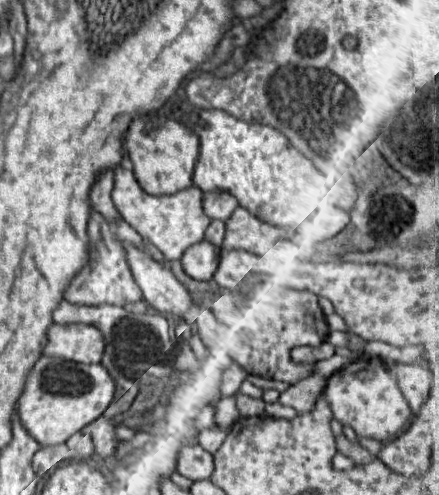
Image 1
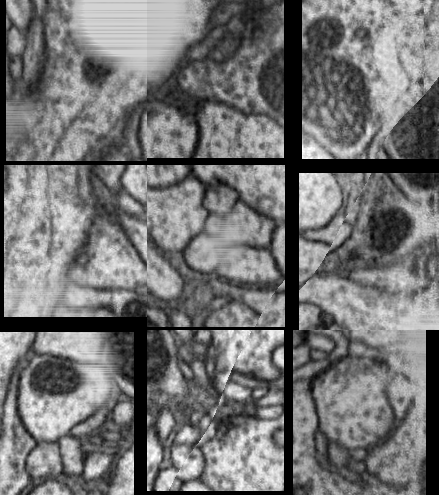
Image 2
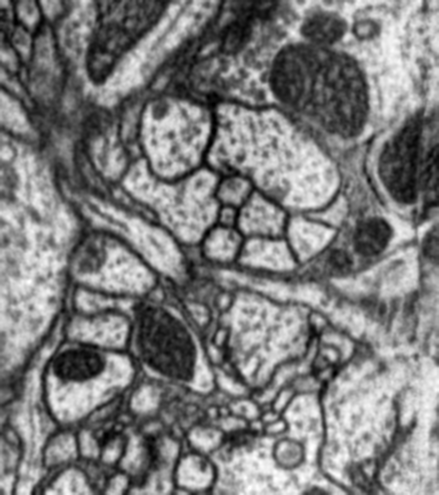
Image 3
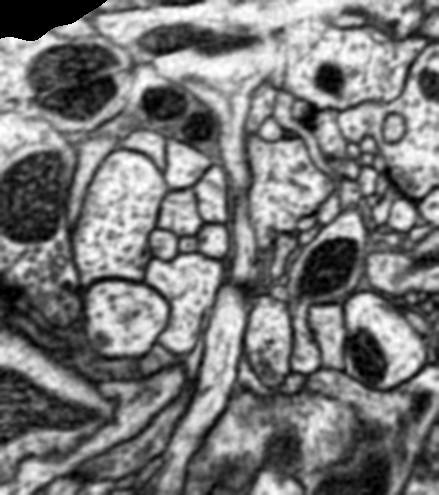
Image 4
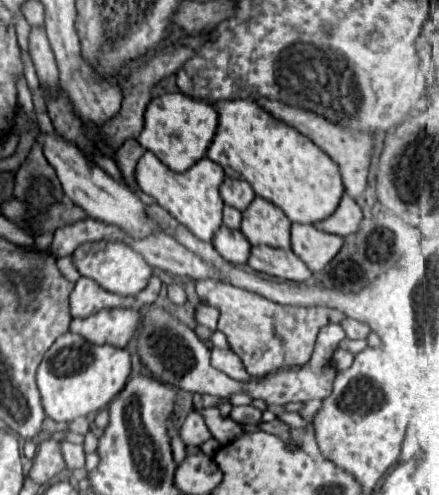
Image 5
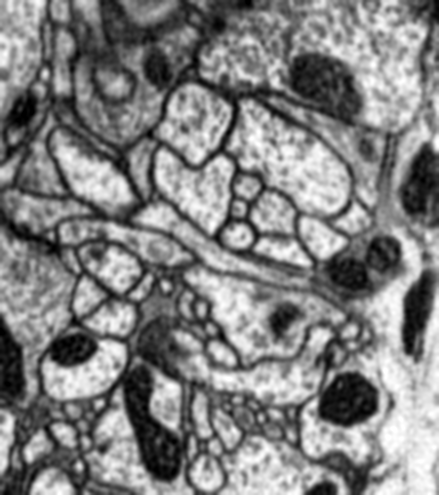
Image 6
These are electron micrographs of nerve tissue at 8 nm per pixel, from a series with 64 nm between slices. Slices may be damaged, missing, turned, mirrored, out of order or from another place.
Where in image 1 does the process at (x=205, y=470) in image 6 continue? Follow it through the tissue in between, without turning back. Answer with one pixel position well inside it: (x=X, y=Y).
(x=196, y=464)

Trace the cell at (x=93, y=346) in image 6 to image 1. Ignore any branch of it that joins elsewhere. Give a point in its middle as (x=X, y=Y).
(x=61, y=398)

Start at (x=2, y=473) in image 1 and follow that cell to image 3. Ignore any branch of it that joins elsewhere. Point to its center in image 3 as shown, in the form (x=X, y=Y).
(x=29, y=417)

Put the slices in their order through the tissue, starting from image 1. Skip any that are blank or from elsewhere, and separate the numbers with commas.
1, 2, 3, 4, 5, 6

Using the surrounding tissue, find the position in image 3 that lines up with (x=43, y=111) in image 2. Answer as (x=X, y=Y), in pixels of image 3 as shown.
(x=45, y=104)

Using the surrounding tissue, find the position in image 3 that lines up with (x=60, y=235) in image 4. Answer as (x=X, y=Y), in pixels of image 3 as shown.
(x=270, y=97)

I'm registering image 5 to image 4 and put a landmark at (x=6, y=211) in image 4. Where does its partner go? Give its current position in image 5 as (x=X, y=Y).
(x=315, y=51)

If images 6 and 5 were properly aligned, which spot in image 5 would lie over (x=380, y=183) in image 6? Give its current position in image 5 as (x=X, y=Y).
(x=373, y=175)

